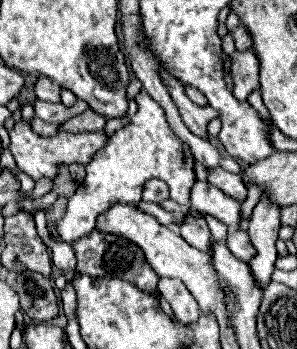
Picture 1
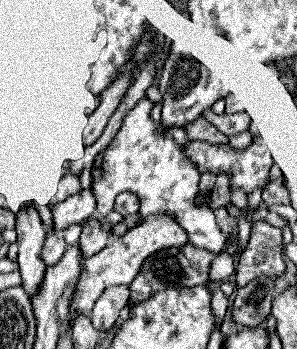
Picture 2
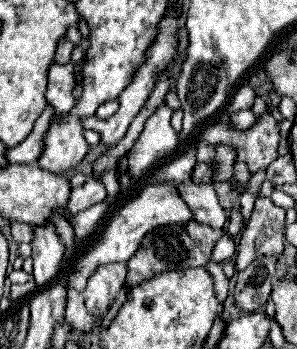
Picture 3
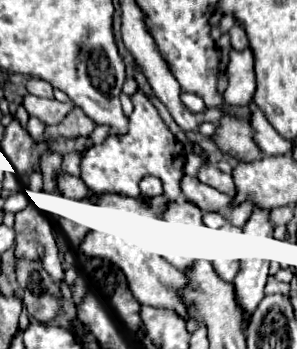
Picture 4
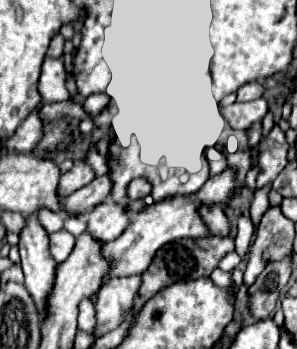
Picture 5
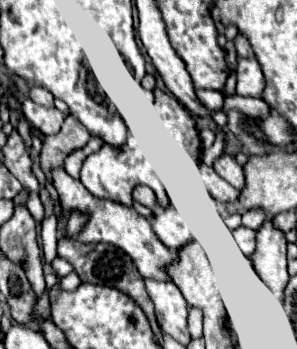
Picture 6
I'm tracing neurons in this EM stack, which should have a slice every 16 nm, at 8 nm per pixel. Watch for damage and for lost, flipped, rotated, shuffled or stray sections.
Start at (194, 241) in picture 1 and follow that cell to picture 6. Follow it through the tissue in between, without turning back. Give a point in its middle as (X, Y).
(175, 230)

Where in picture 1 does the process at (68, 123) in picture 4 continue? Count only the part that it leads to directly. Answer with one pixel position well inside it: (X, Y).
(89, 121)

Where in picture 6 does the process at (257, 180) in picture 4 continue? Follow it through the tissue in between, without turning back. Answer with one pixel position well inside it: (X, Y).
(281, 182)

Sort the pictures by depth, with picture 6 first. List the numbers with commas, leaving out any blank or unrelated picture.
6, 5, 4, 3, 2, 1

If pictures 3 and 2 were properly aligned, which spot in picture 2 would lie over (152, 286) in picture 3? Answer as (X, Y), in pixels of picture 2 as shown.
(152, 304)

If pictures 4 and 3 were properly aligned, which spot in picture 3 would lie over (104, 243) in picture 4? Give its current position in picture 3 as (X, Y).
(169, 210)

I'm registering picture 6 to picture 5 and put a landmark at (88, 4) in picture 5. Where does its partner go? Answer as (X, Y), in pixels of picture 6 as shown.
(210, 3)

